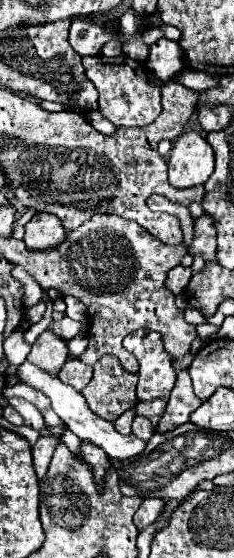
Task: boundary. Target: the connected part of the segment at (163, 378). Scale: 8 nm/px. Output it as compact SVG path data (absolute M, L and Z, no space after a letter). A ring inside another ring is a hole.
M134 331L124 339L124 347L136 355L140 363L140 381L136 387L140 401L166 397L174 387L176 373L172 369L172 357L162 347L162 337L154 331Z

